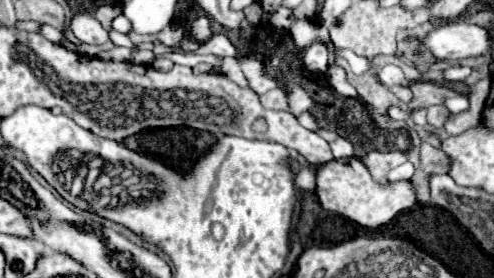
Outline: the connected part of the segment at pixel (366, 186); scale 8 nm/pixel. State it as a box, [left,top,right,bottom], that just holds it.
[317,159,417,229]

